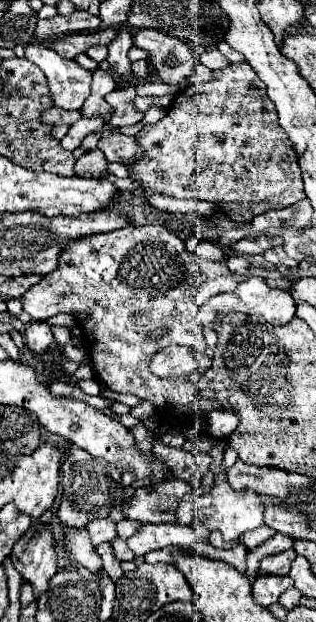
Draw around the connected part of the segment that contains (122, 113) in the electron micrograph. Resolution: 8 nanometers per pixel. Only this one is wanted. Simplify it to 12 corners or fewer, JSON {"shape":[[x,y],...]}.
{"shape":[[134,85],[112,91],[112,127],[136,125],[144,113],[134,107]]}

